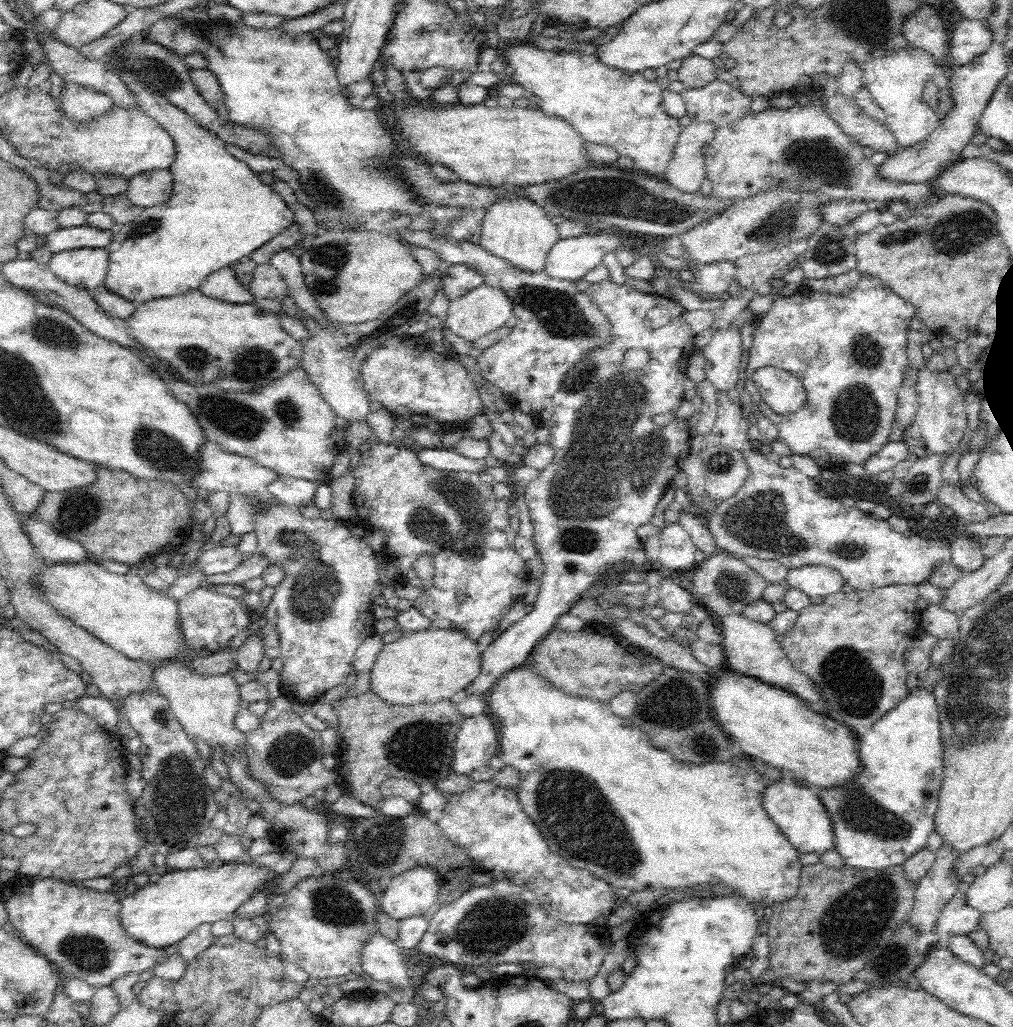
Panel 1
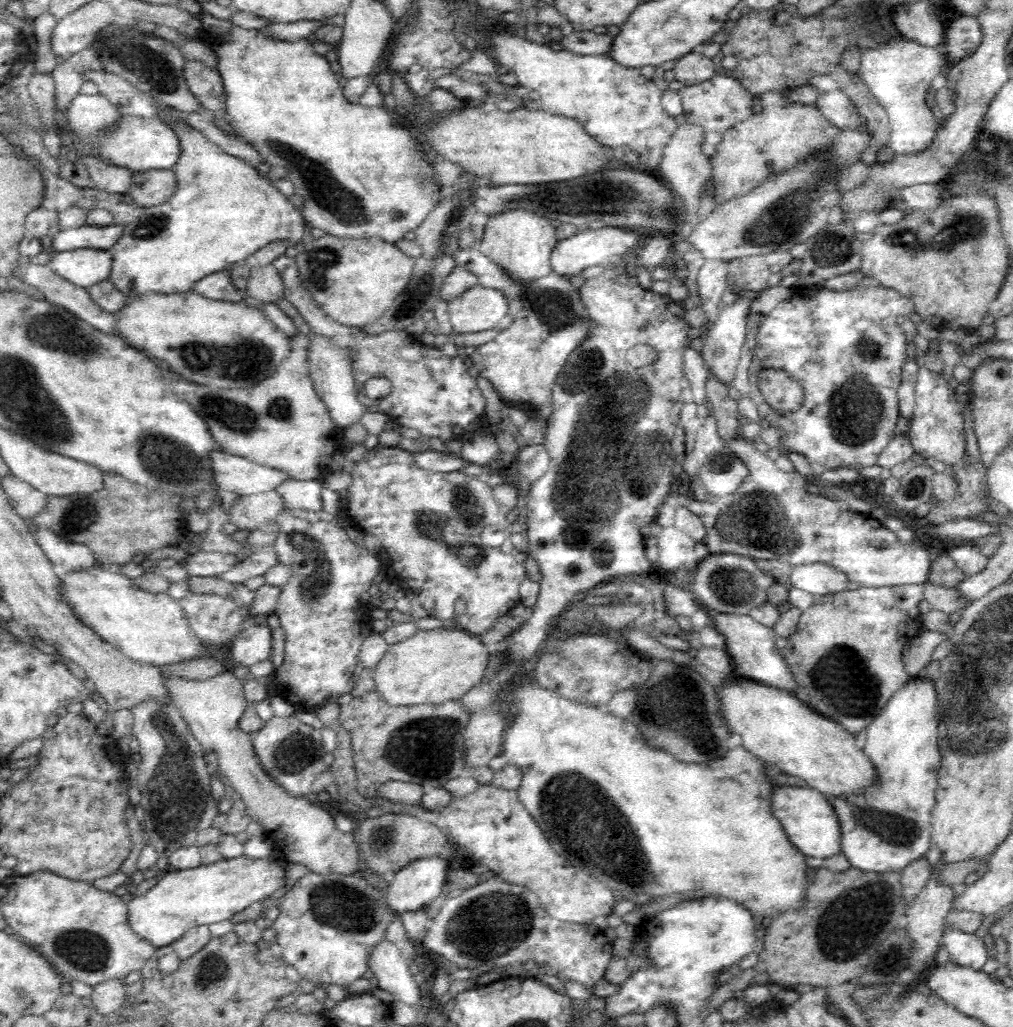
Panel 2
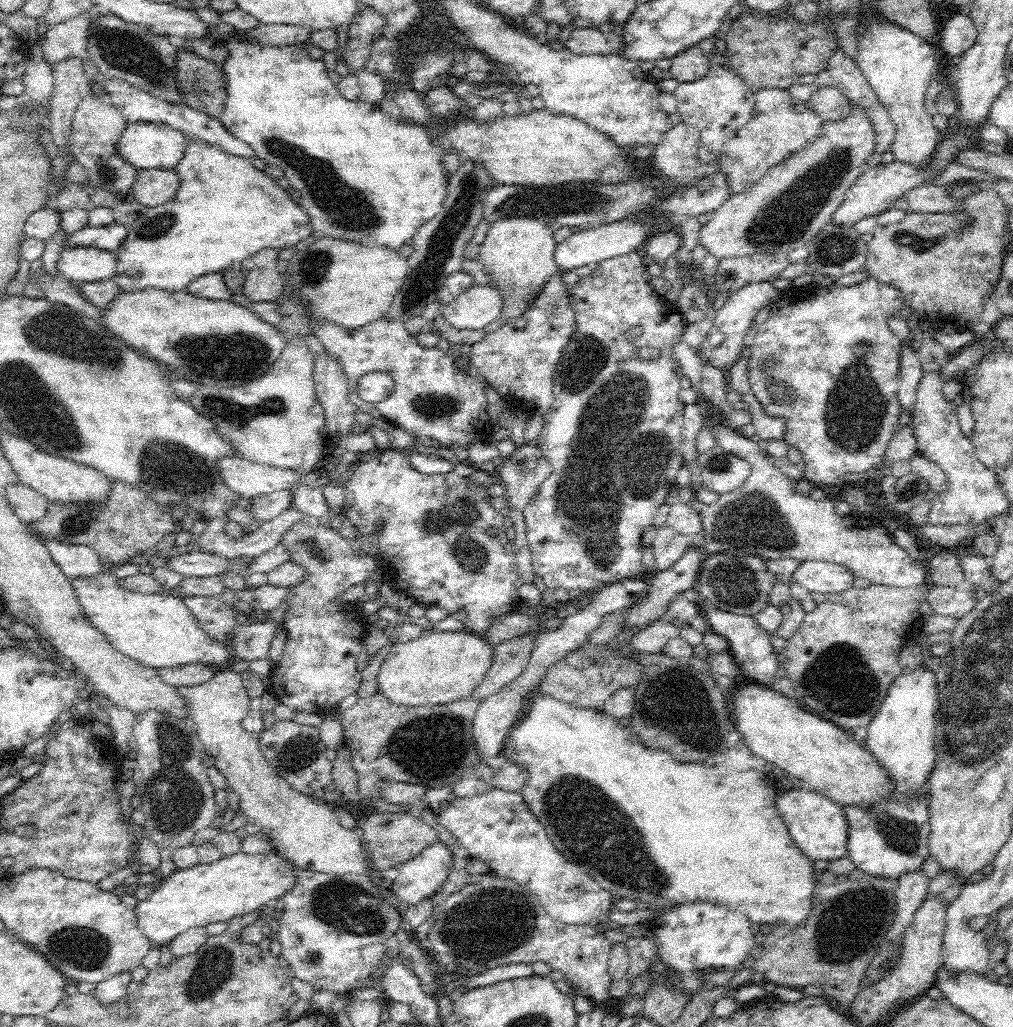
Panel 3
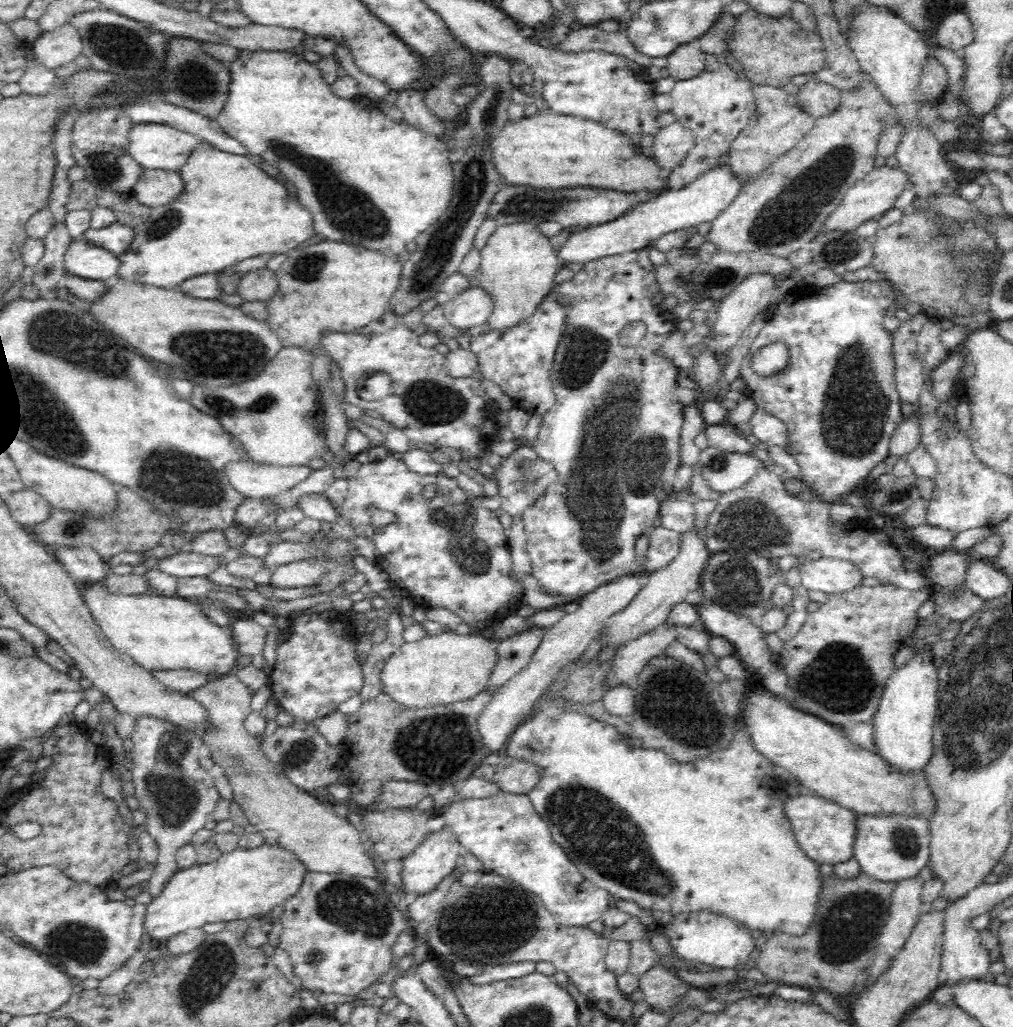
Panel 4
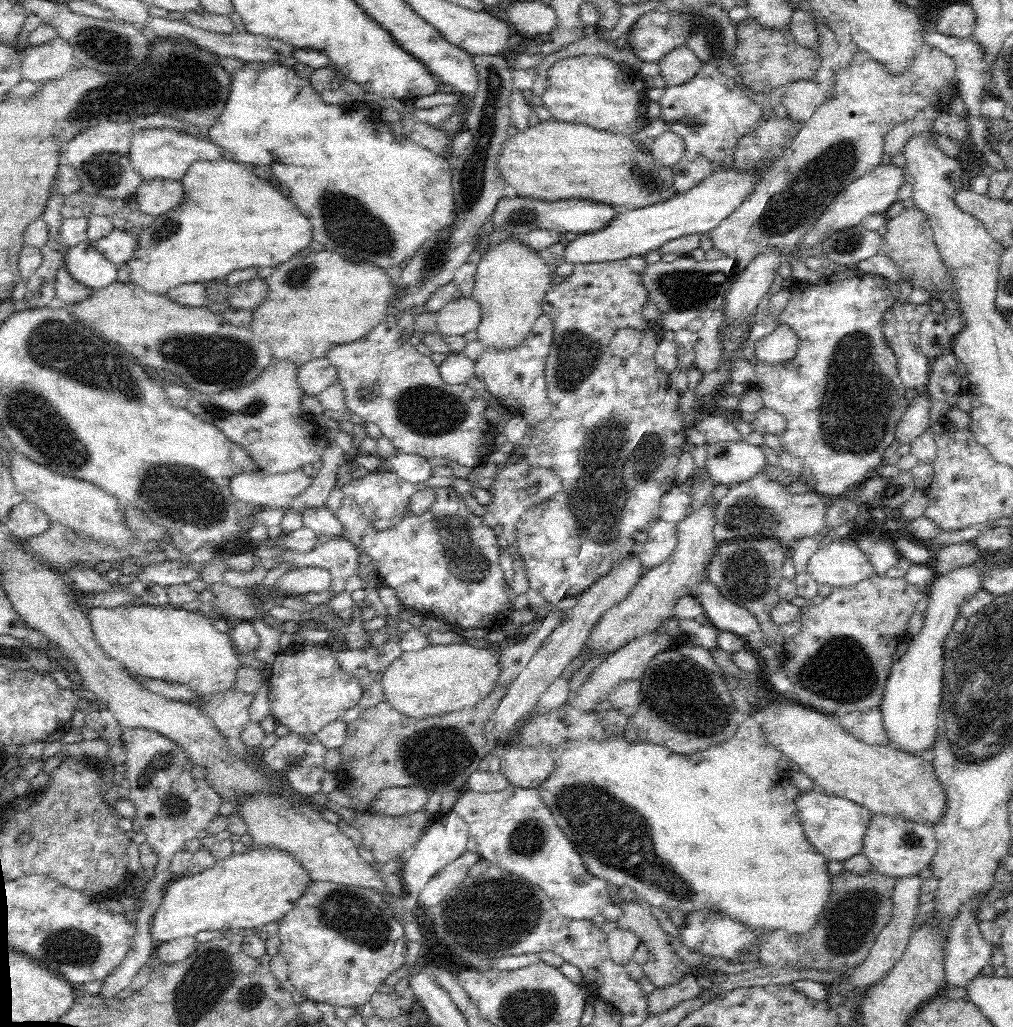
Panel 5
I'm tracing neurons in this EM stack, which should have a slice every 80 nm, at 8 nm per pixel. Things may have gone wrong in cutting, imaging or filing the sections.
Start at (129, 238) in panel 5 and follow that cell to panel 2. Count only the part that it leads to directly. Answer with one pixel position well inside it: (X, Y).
(84, 237)

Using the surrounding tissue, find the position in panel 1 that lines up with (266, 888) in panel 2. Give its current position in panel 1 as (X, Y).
(266, 888)

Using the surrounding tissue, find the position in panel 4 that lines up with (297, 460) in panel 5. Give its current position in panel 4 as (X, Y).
(301, 452)

